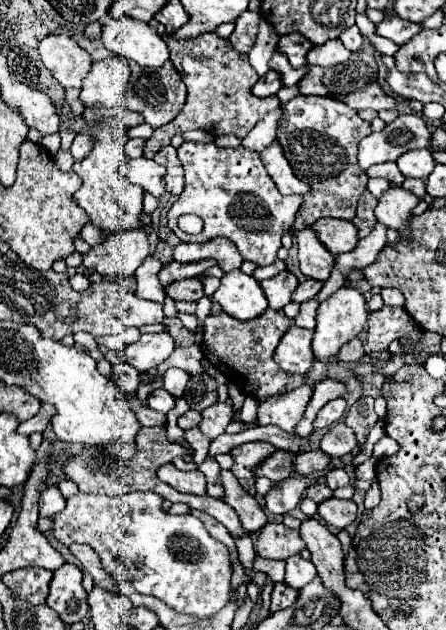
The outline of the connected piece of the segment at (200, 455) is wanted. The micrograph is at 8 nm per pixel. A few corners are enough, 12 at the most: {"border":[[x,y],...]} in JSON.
{"border":[[198,428],[186,430],[186,442],[194,448],[199,466],[208,454],[210,438]]}

